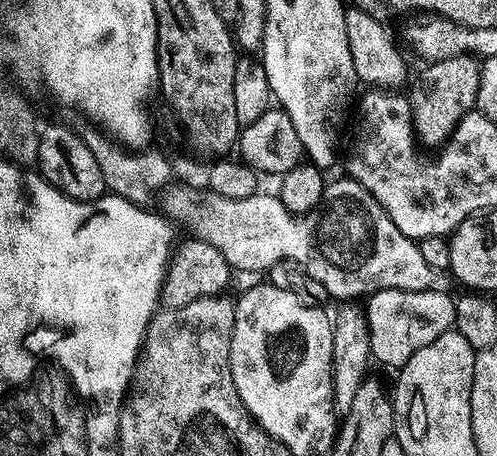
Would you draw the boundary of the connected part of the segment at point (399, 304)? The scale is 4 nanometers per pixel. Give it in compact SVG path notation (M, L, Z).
M441 288L420 289L377 289L369 294L365 302L366 322L370 327L370 355L375 362L391 365L394 371L401 369L420 347L428 347L432 339L444 335L454 325L453 296L441 293Z

